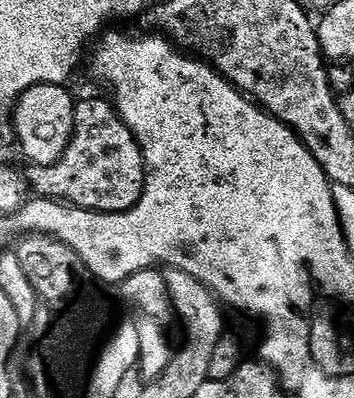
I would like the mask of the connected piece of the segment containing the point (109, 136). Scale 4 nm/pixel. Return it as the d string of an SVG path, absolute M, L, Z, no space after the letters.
M81 98L77 102L76 134L69 140L66 153L54 165L38 167L31 172L30 187L37 196L63 201L81 211L129 211L136 206L144 192L144 150L116 112L115 106L105 99Z

